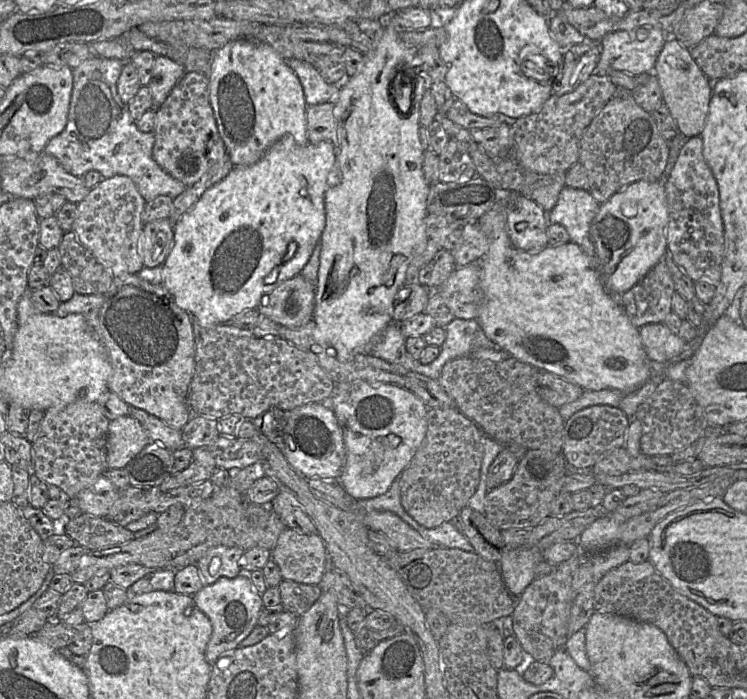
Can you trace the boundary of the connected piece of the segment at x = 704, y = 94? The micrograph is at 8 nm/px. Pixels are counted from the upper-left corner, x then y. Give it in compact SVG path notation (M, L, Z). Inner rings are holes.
M669 37L657 57L653 75L658 79L663 103L669 108L679 132L688 138L700 136L709 111L712 81L698 67L689 49L683 47L673 37Z

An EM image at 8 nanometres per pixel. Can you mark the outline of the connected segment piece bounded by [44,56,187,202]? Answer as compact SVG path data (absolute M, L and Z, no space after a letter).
M93 56L73 69L73 88L67 125L63 132L47 143L44 152L56 158L68 173L76 177L83 178L90 171L101 173L105 179L114 176L127 176L136 184L139 193L146 202L151 202L156 197L163 195L175 199L186 190L187 186L173 178L154 160L154 133L144 133L138 130L127 104L118 94L117 83L124 62L114 58Z

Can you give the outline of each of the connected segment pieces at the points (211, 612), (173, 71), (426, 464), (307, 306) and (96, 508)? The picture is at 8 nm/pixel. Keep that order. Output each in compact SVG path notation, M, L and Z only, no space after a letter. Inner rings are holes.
M240 573L235 578L220 577L211 585L204 585L198 592L192 595L195 605L209 618L212 625L212 634L205 650L205 657L210 666L224 652L238 648L239 643L246 638L257 625L257 619L263 608L261 595L253 588L248 573Z
M161 55L155 57L152 78L148 85L151 90L154 109L163 104L185 73L184 67L170 58Z
M429 408L424 441L408 466L400 473L401 504L421 526L434 528L445 521L453 521L467 507L480 479L483 458L482 431L455 408Z
M298 274L272 290L257 310L278 325L297 329L312 320L314 307L315 286Z
M104 473L93 485L80 491L76 499L82 513L106 517L111 506L118 499L119 492L120 490Z

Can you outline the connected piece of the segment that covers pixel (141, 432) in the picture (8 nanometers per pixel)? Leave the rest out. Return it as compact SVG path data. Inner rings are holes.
M129 414L110 420L106 445L108 469L125 468L150 441L145 427Z

